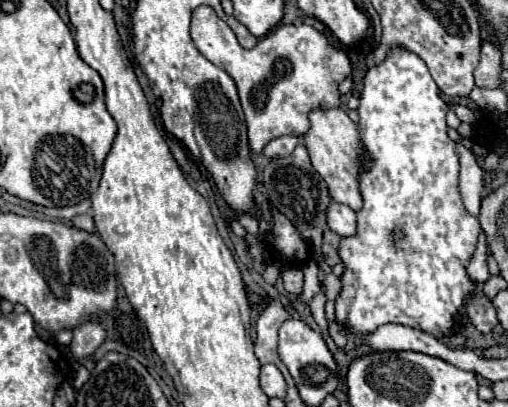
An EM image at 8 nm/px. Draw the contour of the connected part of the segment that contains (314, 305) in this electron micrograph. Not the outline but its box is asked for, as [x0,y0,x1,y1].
[308,288,328,332]

